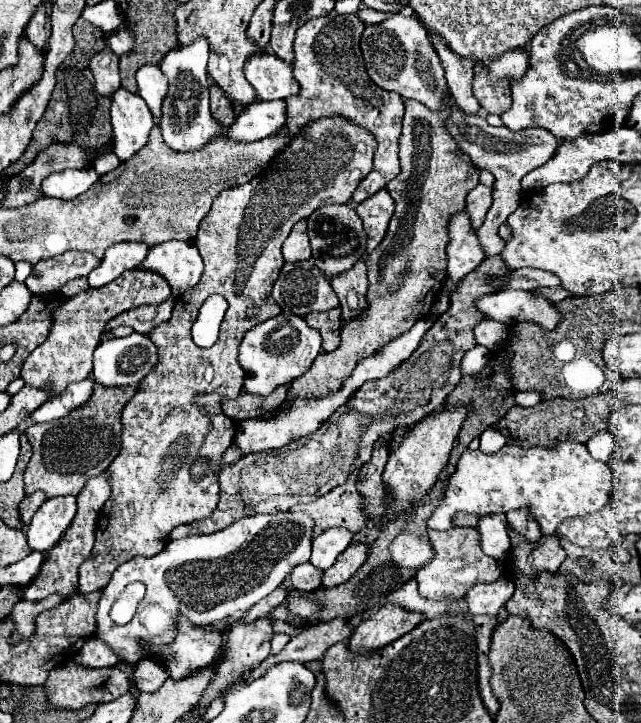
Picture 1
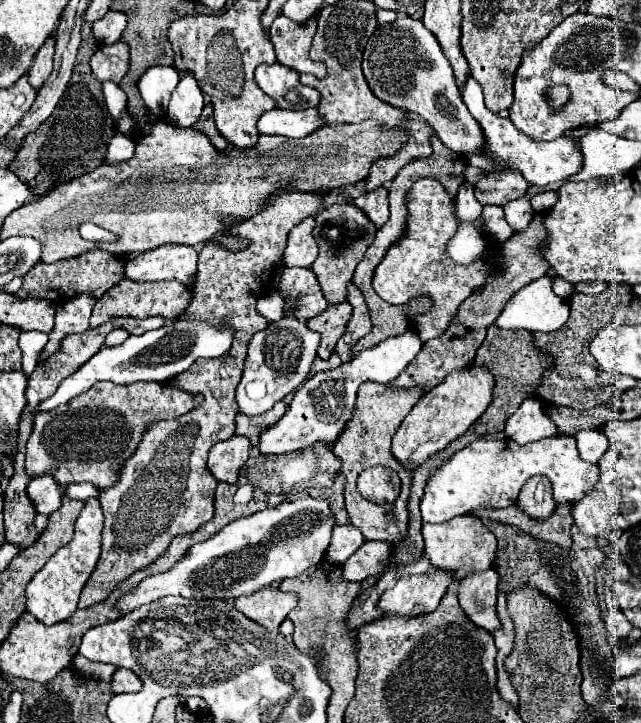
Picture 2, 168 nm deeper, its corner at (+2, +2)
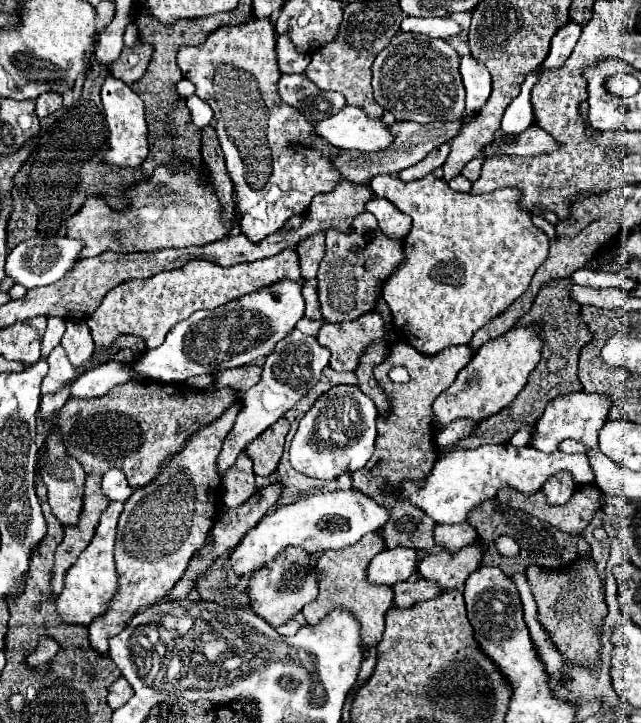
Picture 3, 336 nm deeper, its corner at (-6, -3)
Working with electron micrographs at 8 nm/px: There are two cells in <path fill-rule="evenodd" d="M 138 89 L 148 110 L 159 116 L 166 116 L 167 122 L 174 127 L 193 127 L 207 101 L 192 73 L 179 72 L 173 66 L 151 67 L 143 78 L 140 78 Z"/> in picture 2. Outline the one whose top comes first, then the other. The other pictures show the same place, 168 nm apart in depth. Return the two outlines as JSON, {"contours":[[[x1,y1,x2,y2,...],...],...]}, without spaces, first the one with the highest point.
{"contours":[[[154,66,140,78,139,93,149,111,166,116,169,99,180,81,179,71,173,66]],[[179,72,179,75,177,89,169,99,166,120,174,127,193,127,200,118,207,98,191,72]]]}

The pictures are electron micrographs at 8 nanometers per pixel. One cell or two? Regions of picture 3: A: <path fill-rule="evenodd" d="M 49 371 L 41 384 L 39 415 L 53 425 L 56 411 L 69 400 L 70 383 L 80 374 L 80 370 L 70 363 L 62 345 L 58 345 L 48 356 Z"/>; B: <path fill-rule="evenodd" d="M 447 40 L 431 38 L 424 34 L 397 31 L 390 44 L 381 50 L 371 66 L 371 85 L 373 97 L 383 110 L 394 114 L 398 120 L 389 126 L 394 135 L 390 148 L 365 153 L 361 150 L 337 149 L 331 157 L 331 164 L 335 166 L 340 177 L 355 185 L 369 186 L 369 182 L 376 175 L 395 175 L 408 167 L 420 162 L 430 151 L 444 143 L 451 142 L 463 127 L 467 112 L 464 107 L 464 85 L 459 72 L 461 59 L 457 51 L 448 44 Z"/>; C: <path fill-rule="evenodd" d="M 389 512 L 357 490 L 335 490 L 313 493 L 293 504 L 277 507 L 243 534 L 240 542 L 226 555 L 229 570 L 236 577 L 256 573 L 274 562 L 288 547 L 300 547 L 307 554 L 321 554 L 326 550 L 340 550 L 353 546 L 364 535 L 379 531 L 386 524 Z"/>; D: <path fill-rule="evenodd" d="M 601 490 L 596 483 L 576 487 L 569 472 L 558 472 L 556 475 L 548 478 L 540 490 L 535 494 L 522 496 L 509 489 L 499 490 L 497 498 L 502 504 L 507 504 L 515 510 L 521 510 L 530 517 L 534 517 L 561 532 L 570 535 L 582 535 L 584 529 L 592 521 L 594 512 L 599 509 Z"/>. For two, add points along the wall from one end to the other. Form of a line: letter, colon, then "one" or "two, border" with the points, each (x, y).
A: two, border (69, 383), (57, 391), (41, 395)
B: two, border (463, 119), (456, 118), (451, 121), (437, 120), (427, 123), (413, 120), (398, 121)
C: one
D: two, border (577, 488), (560, 505), (550, 504), (544, 498), (540, 489)

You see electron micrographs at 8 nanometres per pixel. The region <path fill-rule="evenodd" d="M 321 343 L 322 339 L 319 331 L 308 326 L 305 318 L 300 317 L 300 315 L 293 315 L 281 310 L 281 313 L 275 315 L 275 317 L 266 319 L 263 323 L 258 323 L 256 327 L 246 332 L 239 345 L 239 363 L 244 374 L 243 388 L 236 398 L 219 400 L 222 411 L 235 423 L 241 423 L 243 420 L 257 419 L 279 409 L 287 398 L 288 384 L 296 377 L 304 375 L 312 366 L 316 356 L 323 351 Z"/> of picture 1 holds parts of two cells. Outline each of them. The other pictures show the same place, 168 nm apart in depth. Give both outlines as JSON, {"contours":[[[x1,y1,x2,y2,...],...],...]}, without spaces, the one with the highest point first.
{"contours":[[[281,310,281,313,250,329,239,345,239,363,248,393,268,396,279,385,289,384,304,375,320,354,322,339,319,331,308,326,305,318]],[[288,384,279,385,268,396,248,393,242,388,236,398,223,398,219,400,222,411,233,419,235,423,241,423,246,419,257,419,280,408,287,398]]]}

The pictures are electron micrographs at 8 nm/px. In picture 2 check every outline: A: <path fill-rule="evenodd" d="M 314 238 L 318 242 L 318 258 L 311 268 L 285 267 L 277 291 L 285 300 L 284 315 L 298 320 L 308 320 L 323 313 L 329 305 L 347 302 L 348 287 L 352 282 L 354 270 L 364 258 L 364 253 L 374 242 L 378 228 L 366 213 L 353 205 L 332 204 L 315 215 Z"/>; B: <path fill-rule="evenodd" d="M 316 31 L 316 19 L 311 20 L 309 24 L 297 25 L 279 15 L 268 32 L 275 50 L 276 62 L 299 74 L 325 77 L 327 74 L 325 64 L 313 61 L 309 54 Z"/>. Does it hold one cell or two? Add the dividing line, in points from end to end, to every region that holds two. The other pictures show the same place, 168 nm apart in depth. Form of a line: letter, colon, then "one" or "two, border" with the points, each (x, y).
A: two, border (311, 268), (315, 274), (320, 292), (329, 304)
B: one

